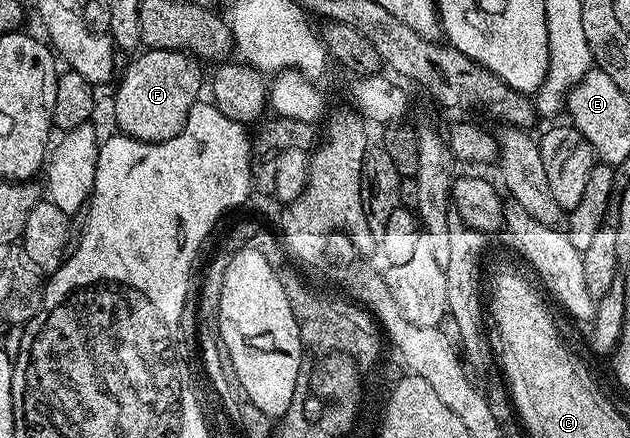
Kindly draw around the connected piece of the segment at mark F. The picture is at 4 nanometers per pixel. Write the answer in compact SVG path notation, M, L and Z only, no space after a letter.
M147 49L143 54L132 63L127 69L127 74L123 77L123 82L119 85L119 90L115 93L115 121L119 124L118 132L128 137L136 137L139 141L164 141L165 139L173 139L176 135L187 126L187 116L189 111L200 100L199 88L204 88L205 77L203 81L203 73L199 70L200 62L194 56L188 55L186 52L177 49Z

